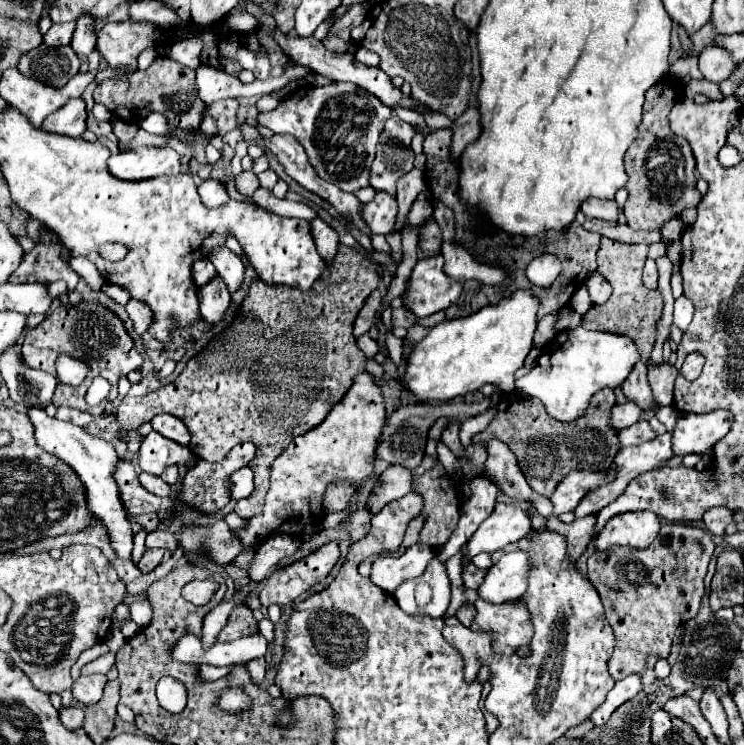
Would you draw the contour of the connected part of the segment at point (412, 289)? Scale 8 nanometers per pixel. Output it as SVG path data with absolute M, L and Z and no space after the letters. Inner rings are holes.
M435 255L417 261L405 301L417 317L427 317L451 307L459 299L461 291L463 285L443 273L443 257Z

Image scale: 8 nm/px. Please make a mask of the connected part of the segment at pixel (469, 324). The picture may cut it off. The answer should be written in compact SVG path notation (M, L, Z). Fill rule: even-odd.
M515 291L511 299L503 299L495 307L487 305L469 317L441 321L409 353L407 367L403 373L403 387L409 391L415 403L451 401L453 397L463 397L467 393L477 391L485 383L497 385L503 393L509 393L515 389L515 377L513 377L515 371L523 367L523 361L531 351L535 325L537 325L537 299L531 295L531 291Z

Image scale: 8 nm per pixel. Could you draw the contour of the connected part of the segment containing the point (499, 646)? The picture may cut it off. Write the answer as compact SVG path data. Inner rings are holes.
M475 601L477 617L473 619L471 629L485 629L493 637L493 651L511 655L517 647L527 645L533 637L533 623L529 619L529 611L525 601L507 601L501 605L493 605L487 601Z

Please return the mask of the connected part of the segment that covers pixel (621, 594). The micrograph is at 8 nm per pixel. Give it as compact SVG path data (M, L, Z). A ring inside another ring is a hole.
M663 523L661 535L647 549L609 547L605 551L595 551L587 559L587 579L597 589L605 607L605 617L611 623L617 637L615 651L609 659L609 673L615 681L621 681L627 675L639 675L643 689L655 683L657 675L653 671L653 665L657 663L657 659L665 659L669 655L671 645L677 637L677 629L699 613L701 599L705 593L703 579L707 573L707 565L713 557L713 549L715 543L711 533L687 523Z

